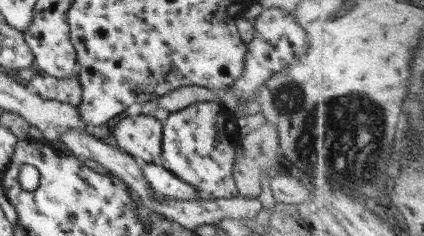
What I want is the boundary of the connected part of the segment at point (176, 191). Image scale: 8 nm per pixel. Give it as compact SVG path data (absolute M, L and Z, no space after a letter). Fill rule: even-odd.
M159 162L147 164L143 169L148 185L152 188L153 198L177 198L177 200L194 200L198 189L181 181L173 172L167 170Z

